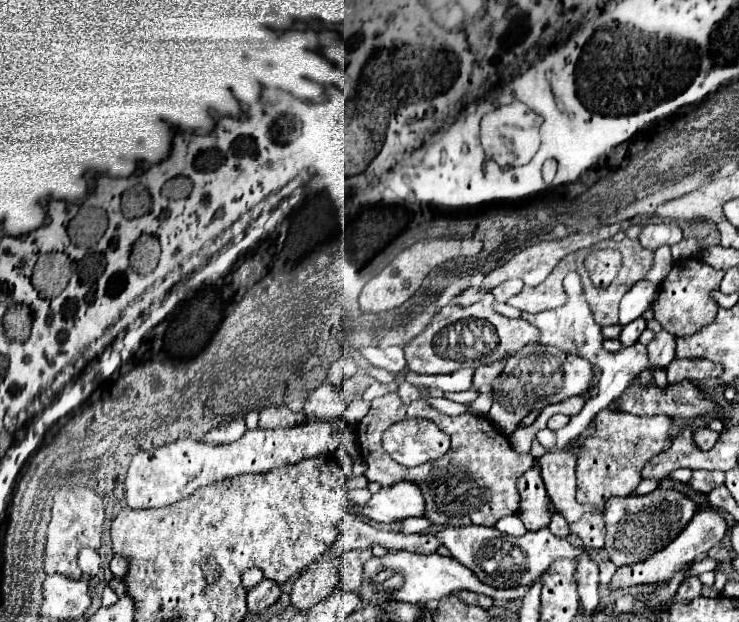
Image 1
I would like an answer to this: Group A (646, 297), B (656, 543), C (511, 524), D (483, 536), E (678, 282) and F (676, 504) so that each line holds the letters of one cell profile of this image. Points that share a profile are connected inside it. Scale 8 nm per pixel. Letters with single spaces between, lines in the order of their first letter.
A
B F
C
D
E

